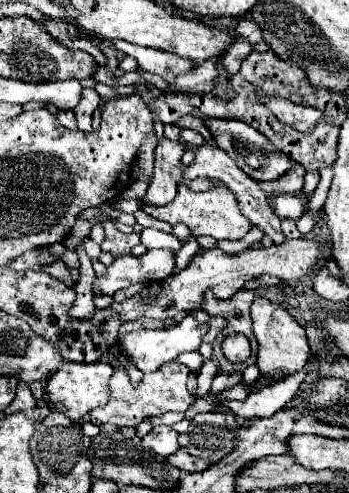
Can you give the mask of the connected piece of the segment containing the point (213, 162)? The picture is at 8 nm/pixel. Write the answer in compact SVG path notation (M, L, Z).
M202 144L202 146L194 148L192 152L194 152L194 160L192 160L192 164L184 170L184 178L186 178L186 180L194 180L194 178L200 178L200 176L210 176L210 178L216 178L216 180L224 182L224 184L234 192L234 196L236 196L236 200L238 200L238 206L240 206L240 212L242 212L256 228L260 228L266 236L270 236L270 238L274 240L274 244L282 244L282 242L284 242L284 236L282 236L282 230L280 230L280 218L276 218L276 216L272 214L272 208L270 208L270 204L268 204L268 198L266 198L266 194L260 190L260 186L258 186L252 178L248 178L248 176L232 162L232 158L230 158L224 150L214 148L214 146L210 146L210 144Z

